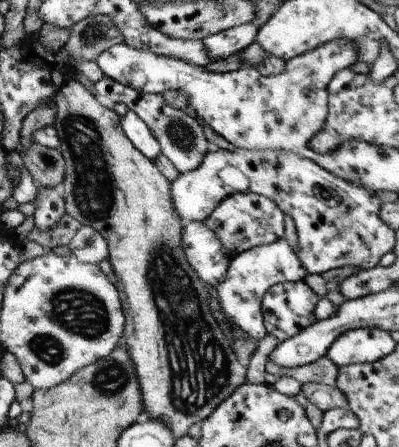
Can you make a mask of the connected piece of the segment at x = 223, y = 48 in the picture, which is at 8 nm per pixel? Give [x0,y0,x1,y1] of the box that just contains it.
[201,23,257,61]

